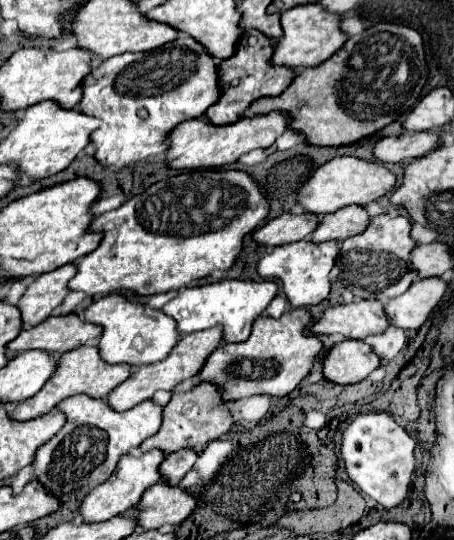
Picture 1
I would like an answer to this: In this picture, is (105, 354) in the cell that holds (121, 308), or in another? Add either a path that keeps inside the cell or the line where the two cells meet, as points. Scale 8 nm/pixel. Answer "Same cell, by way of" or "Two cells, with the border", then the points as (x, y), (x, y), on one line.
Same cell, by way of (124, 324), (128, 341)

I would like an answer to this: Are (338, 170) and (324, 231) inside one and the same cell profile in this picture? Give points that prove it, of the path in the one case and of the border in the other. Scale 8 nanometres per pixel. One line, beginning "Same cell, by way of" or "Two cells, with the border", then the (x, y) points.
Two cells, with the border (320, 218), (324, 217), (325, 215), (340, 211), (342, 208), (351, 205), (356, 205), (357, 207), (364, 207)

